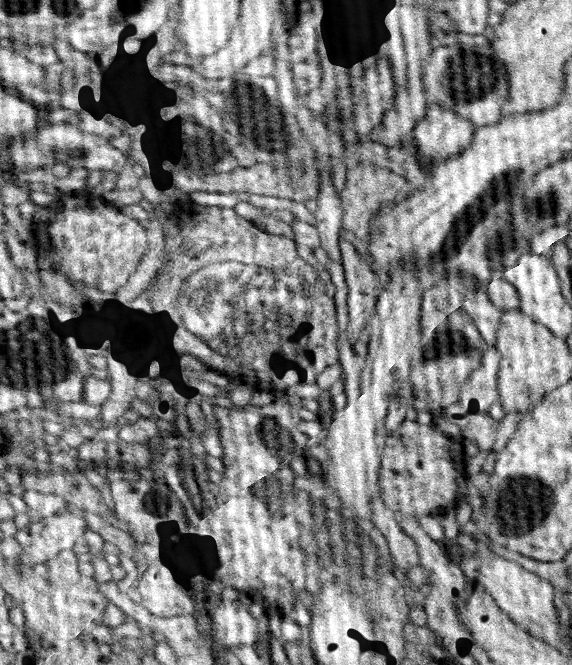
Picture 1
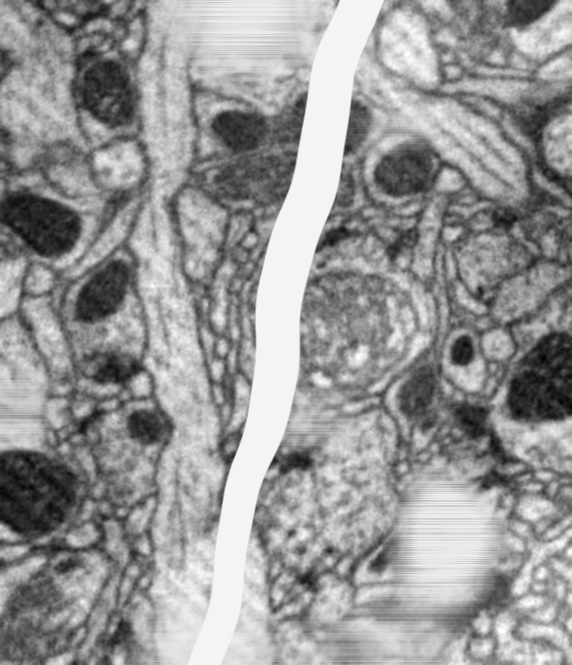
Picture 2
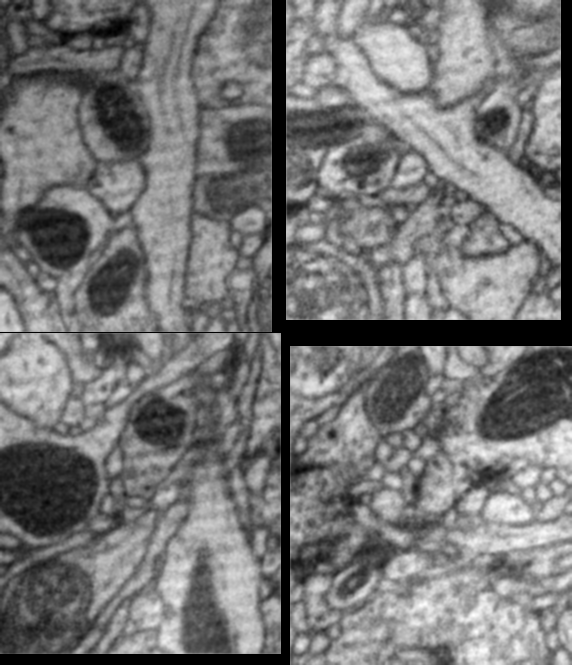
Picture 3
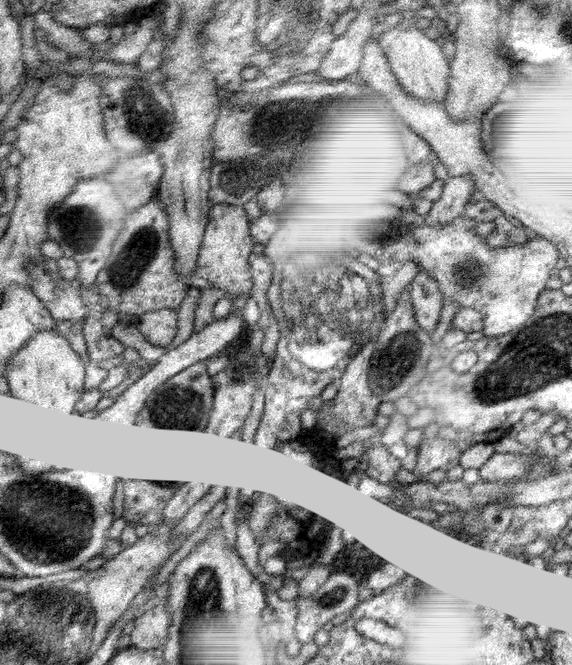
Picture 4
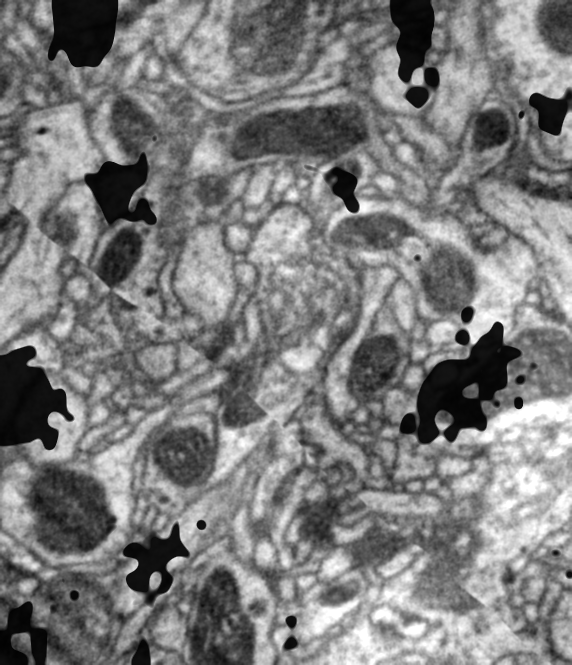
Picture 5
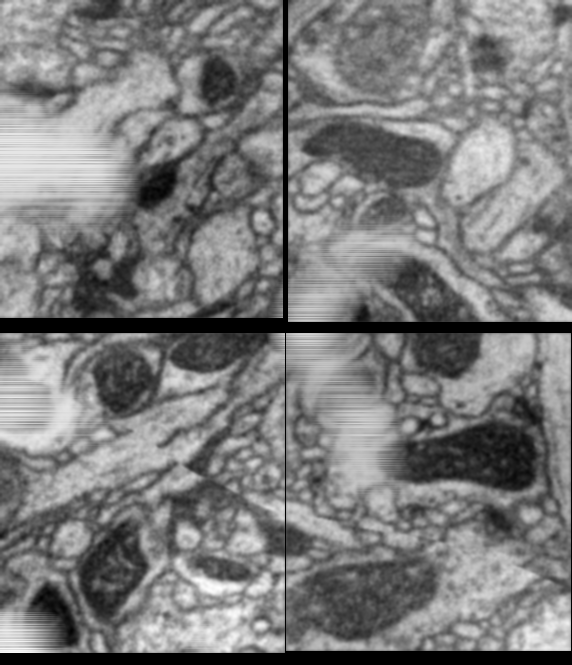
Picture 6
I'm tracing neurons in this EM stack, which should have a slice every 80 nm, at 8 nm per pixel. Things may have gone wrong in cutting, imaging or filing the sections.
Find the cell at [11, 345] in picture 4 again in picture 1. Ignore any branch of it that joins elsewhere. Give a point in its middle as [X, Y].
[539, 295]

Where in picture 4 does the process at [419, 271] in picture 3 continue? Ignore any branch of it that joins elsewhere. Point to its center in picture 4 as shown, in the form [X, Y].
[427, 302]

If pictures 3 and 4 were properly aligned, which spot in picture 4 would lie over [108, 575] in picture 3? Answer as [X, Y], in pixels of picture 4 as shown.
[108, 600]

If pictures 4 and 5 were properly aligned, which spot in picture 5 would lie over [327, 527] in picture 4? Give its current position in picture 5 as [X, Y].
[345, 519]

